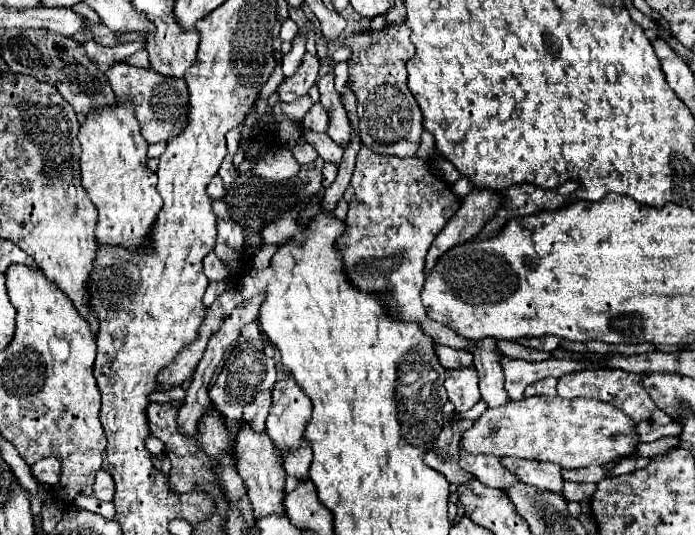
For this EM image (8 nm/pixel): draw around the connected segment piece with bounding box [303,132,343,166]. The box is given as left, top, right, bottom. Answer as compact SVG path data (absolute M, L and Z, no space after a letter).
M305 132L303 134L305 142L309 142L317 154L325 160L325 162L331 162L331 164L337 164L341 162L341 156L343 156L343 148L339 144L335 144L327 134L315 134L315 132Z

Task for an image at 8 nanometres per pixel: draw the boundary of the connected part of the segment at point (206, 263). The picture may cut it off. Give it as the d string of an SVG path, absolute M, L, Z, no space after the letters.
M209 252L205 256L205 260L203 260L203 272L205 272L205 276L209 280L227 280L227 274L229 274L227 266L213 252Z

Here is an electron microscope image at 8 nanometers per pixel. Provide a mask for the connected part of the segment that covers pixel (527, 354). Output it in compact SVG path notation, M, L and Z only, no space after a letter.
M499 340L497 348L501 354L507 354L507 358L519 358L525 362L541 362L541 360L549 360L551 354L549 352L539 352L527 346L521 346L517 342L507 342L507 340Z

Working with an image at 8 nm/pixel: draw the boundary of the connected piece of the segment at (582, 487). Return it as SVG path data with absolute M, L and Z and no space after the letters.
M565 482L563 484L563 498L567 502L575 500L575 502L581 502L585 498L591 498L591 494L595 492L595 484L577 484L577 482Z

